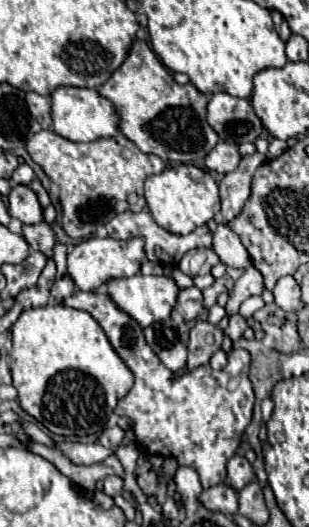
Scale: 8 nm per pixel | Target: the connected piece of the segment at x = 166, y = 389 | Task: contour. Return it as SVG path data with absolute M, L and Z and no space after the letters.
M76 292L64 300L66 306L86 310L106 332L110 344L134 374L134 386L118 402L116 414L132 420L138 446L146 454L174 456L180 466L190 466L200 474L202 488L226 480L226 462L238 452L240 436L252 420L254 392L248 378L250 354L242 348L228 352L228 364L222 370L200 366L170 382L170 370L158 360L144 340L142 326L102 292Z

